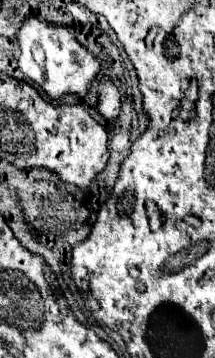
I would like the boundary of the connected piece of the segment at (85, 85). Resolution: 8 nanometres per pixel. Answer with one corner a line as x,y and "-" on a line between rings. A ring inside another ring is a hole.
30,16
22,28
18,30
16,38
20,44
20,58
18,68
24,72
26,78
30,78
34,84
38,84
50,98
60,100
62,96
74,94
84,96
90,92
92,82
100,74
102,62
94,58
78,40
74,34
74,26
56,26
48,20
42,20
38,16
-
36,50
42,50
42,58
36,58

